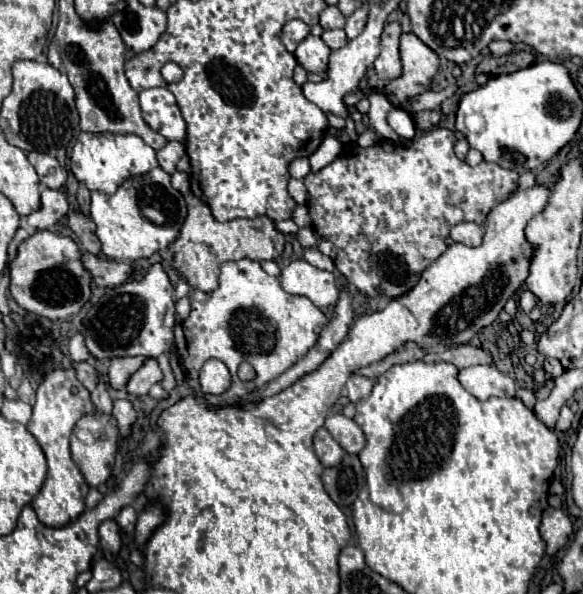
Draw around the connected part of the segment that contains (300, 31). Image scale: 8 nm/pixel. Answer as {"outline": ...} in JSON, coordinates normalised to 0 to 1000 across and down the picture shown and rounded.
{"outline":[[[497,34],[484,47],[484,74],[491,77],[494,88],[504,88],[508,77],[532,57],[532,44],[521,40],[518,34]]]}

